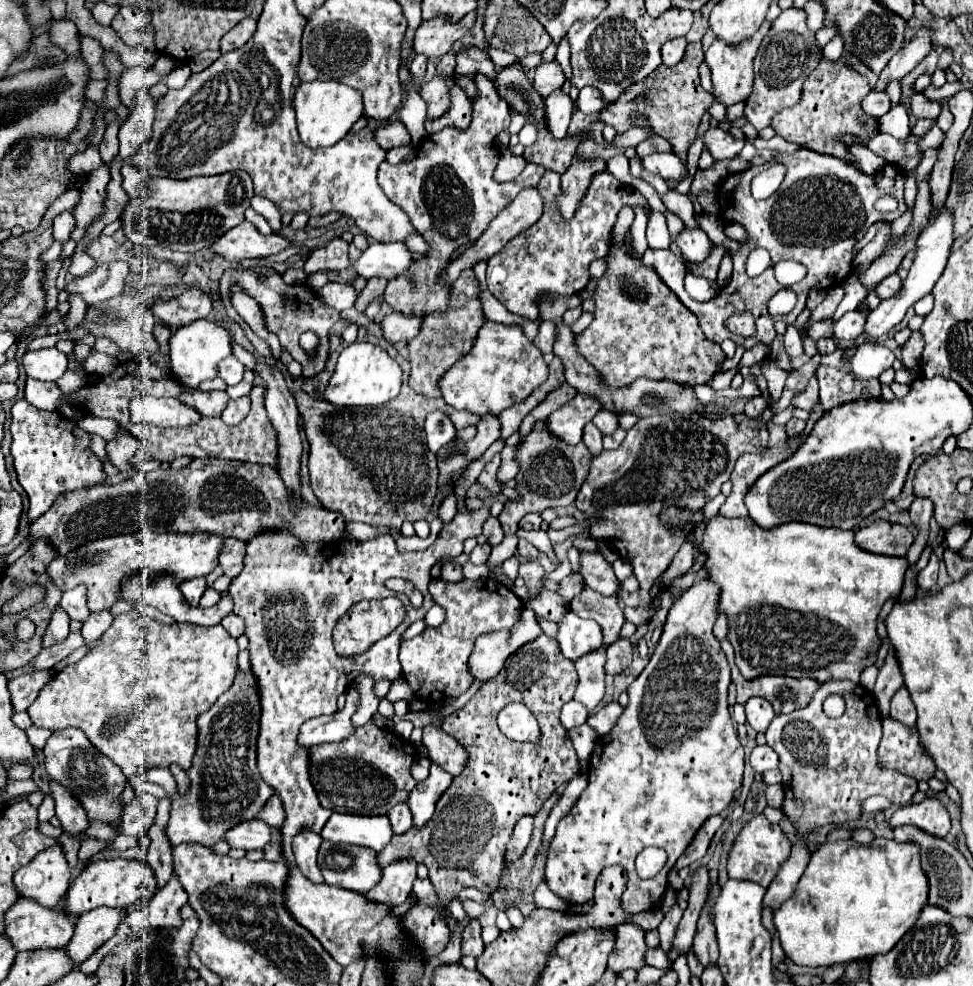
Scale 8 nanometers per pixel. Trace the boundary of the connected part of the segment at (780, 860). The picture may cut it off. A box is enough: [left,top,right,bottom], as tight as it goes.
[727,815,791,887]

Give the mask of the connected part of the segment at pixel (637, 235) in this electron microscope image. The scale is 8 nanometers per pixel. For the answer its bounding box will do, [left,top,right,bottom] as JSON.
[629,209,649,257]

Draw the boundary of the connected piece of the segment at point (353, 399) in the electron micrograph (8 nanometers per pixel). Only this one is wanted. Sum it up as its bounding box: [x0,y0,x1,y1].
[323,341,403,407]

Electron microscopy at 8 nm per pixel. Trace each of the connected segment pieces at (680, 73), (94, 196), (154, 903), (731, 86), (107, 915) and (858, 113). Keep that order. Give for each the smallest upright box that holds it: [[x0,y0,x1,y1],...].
[[599,43,715,159],[71,165,109,241],[149,873,187,927],[705,21,771,105],[67,907,127,965],[771,59,879,171]]

